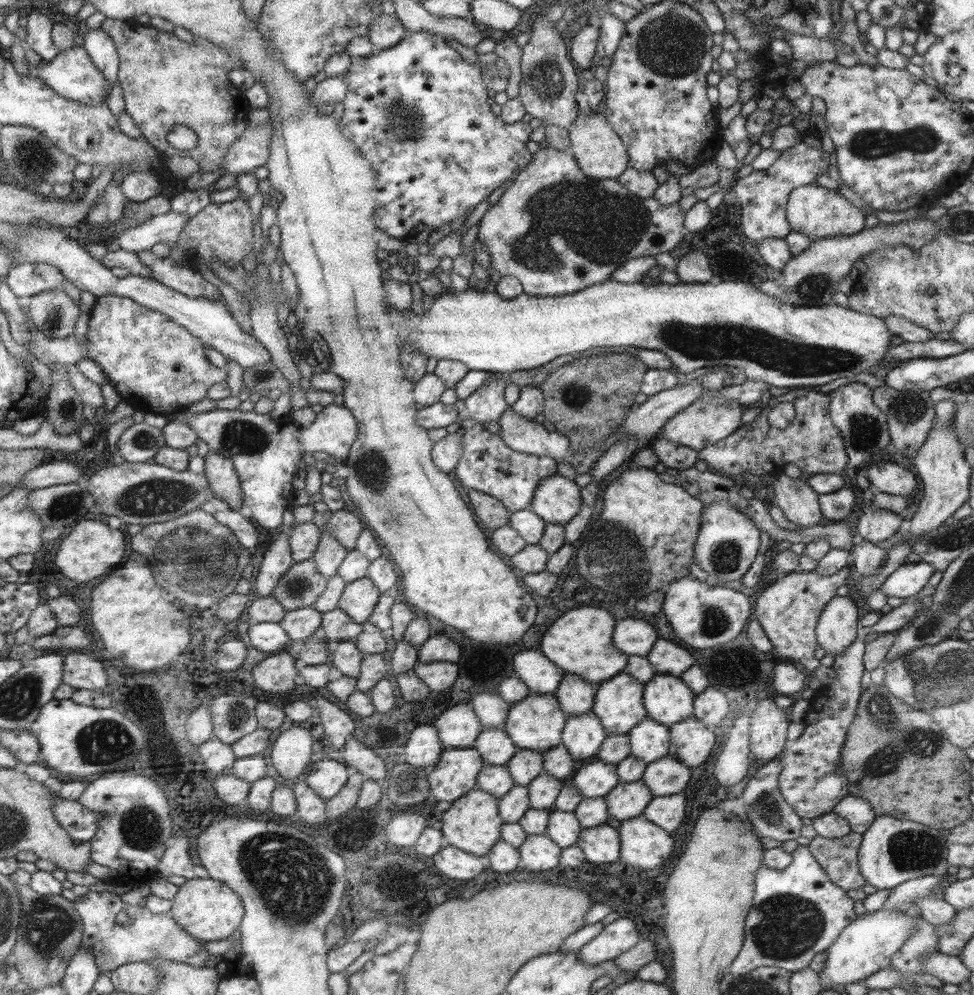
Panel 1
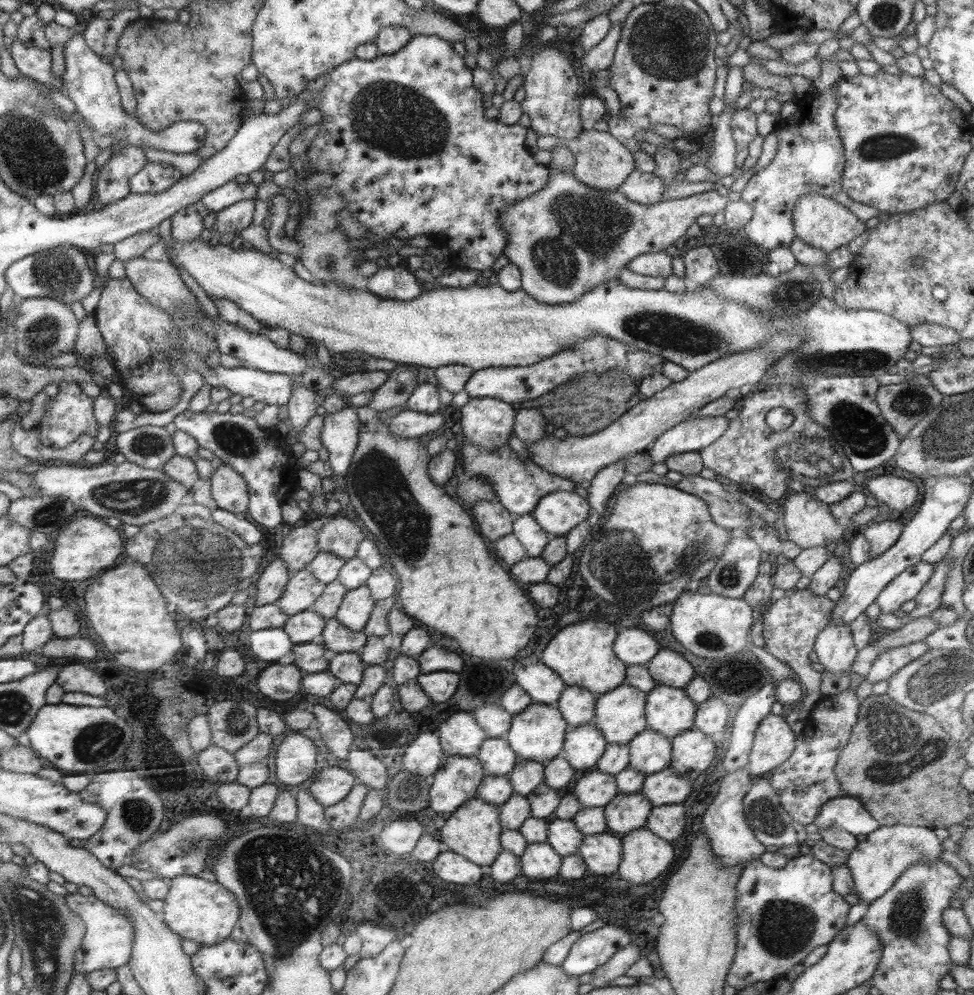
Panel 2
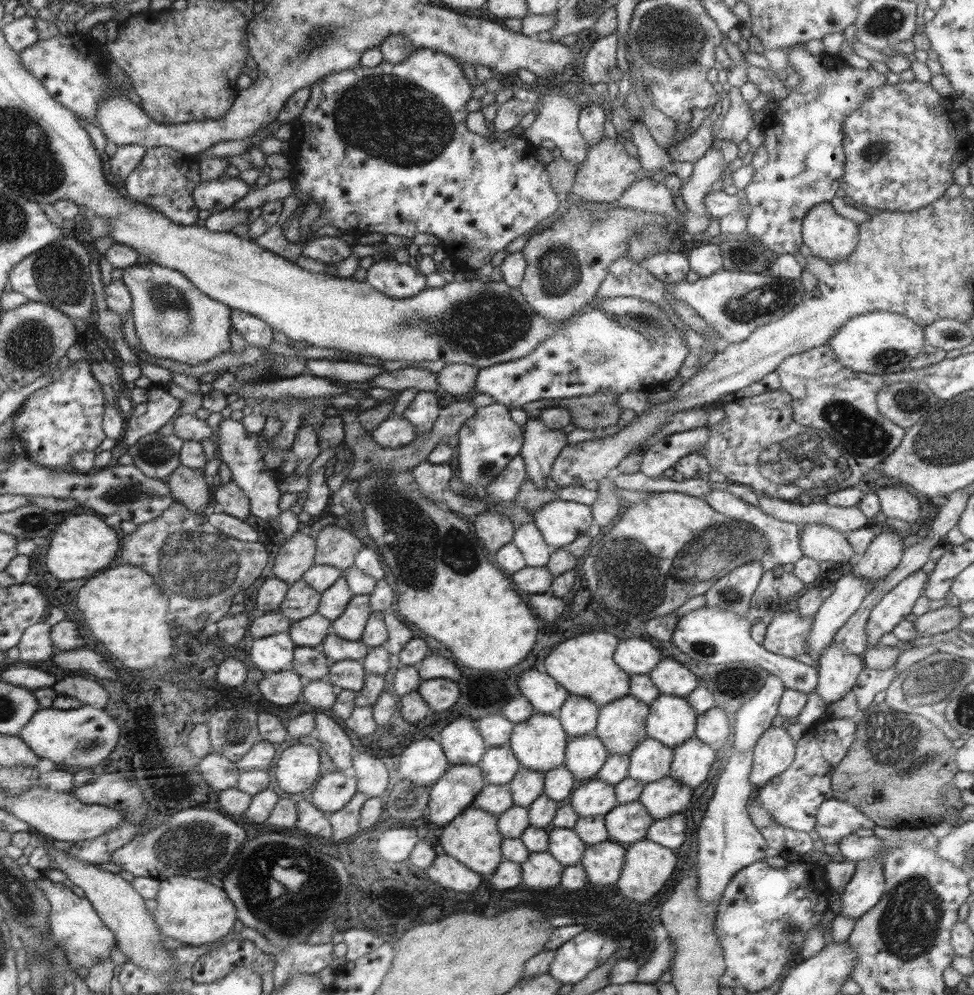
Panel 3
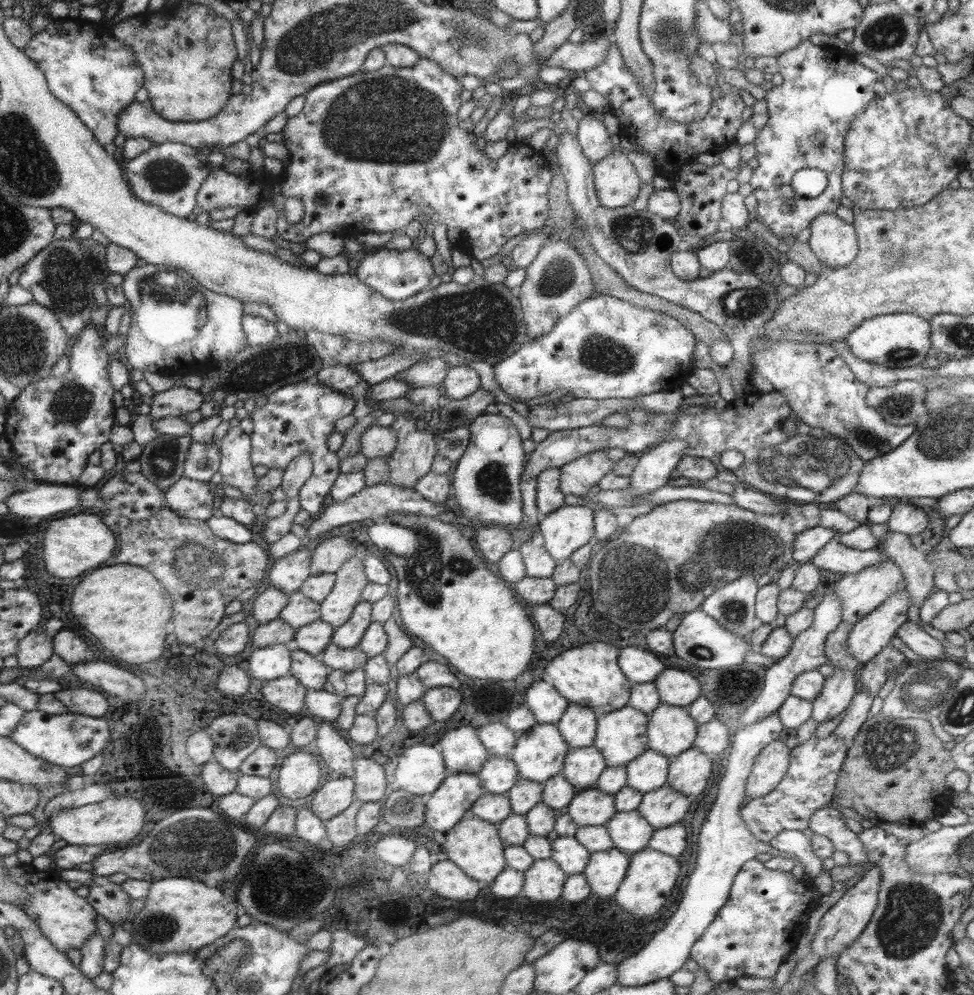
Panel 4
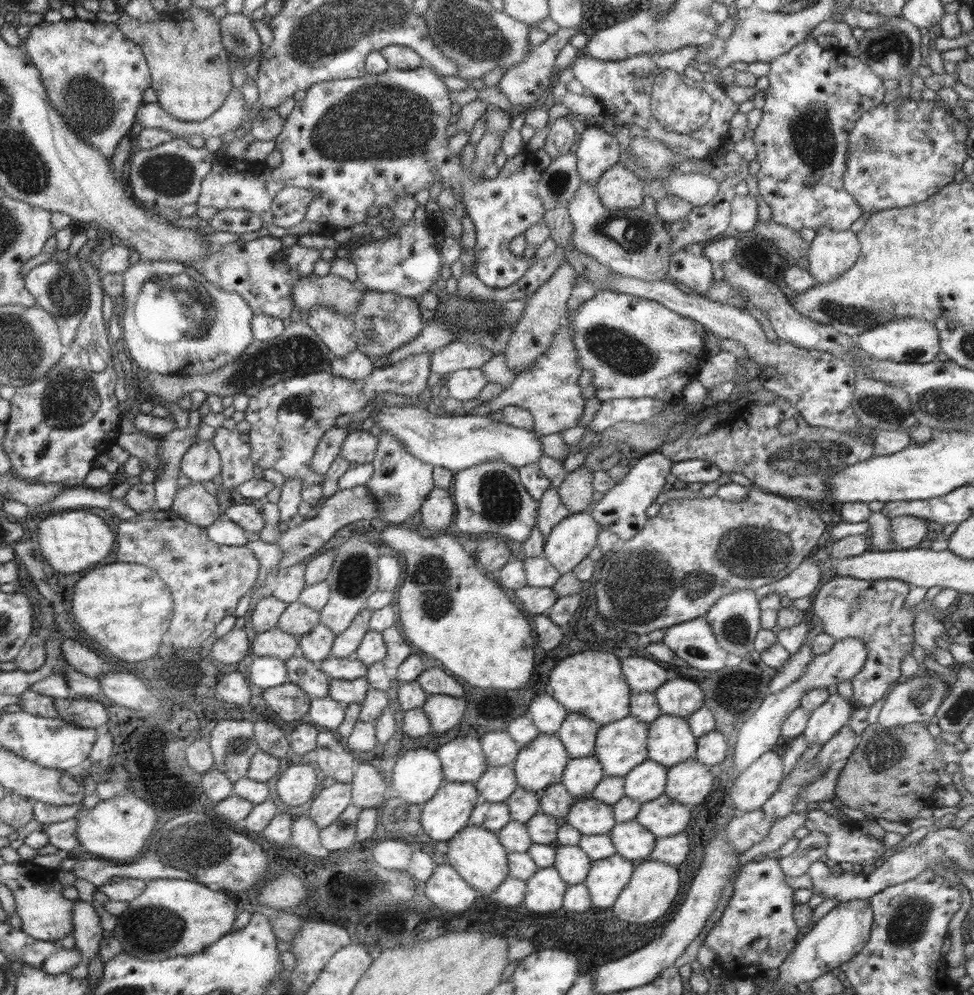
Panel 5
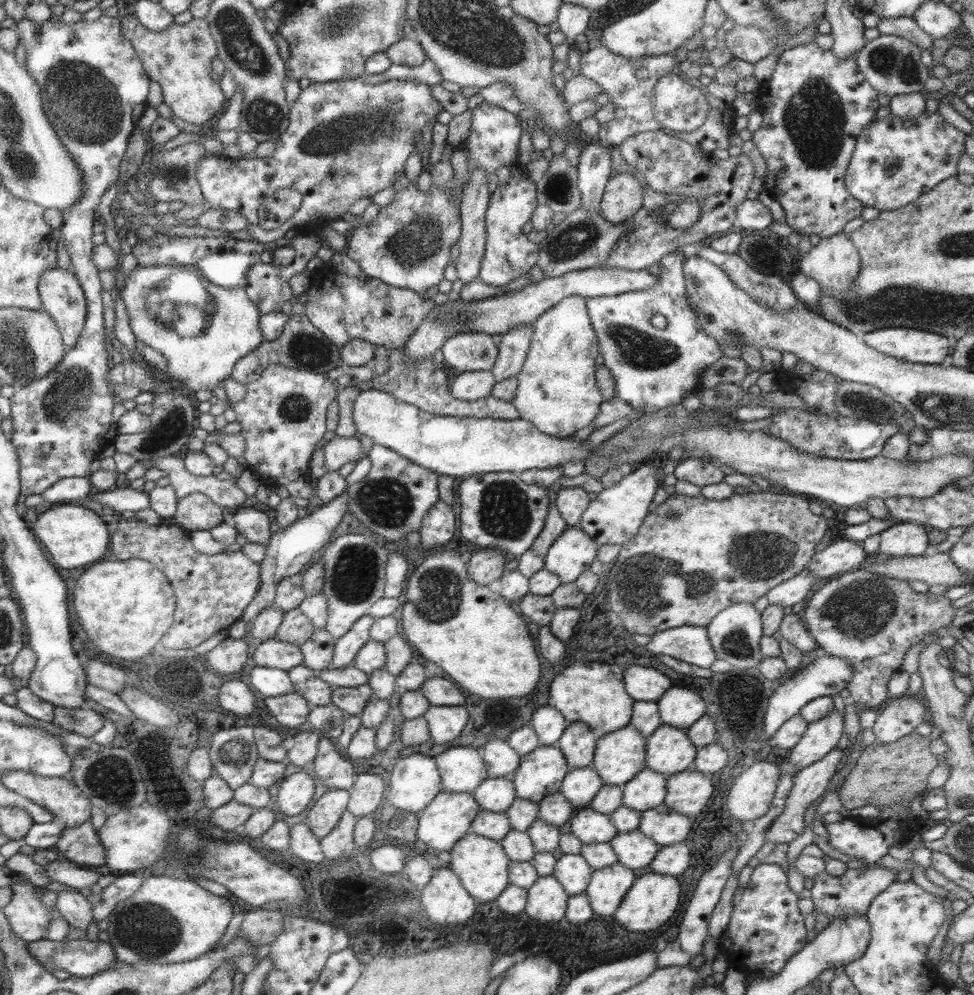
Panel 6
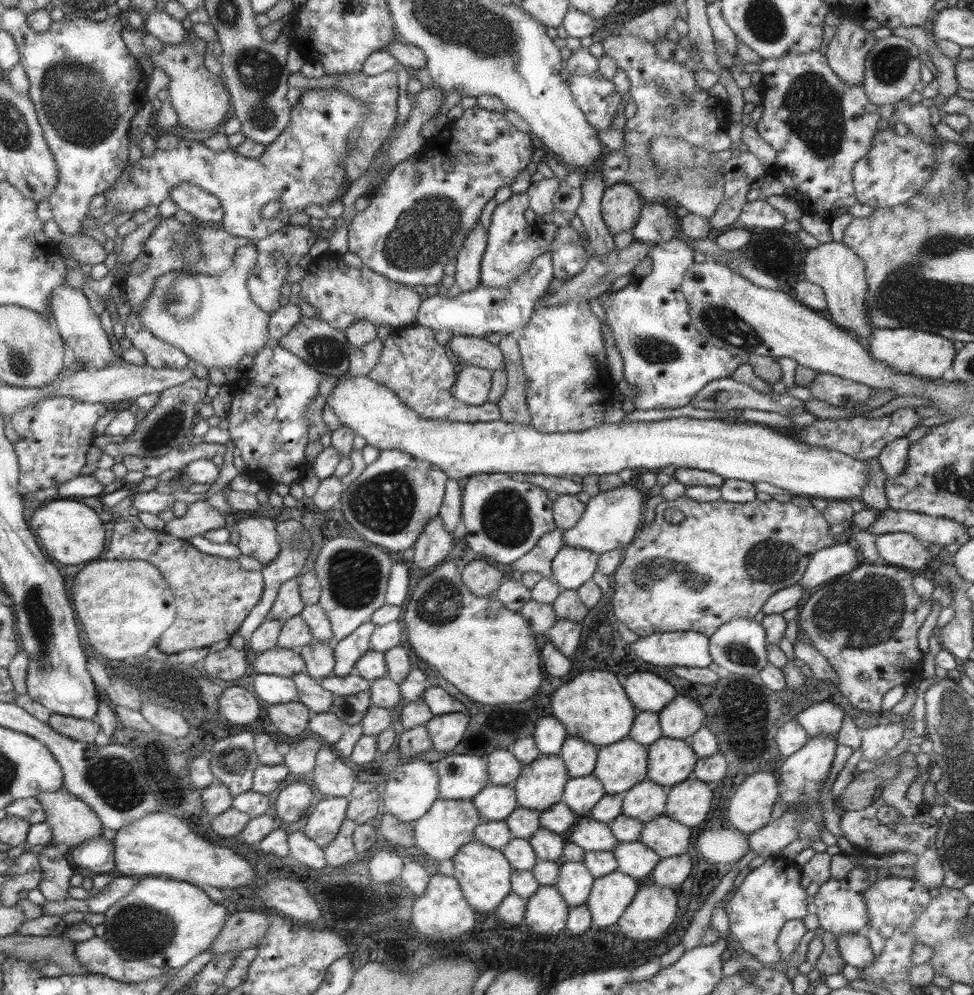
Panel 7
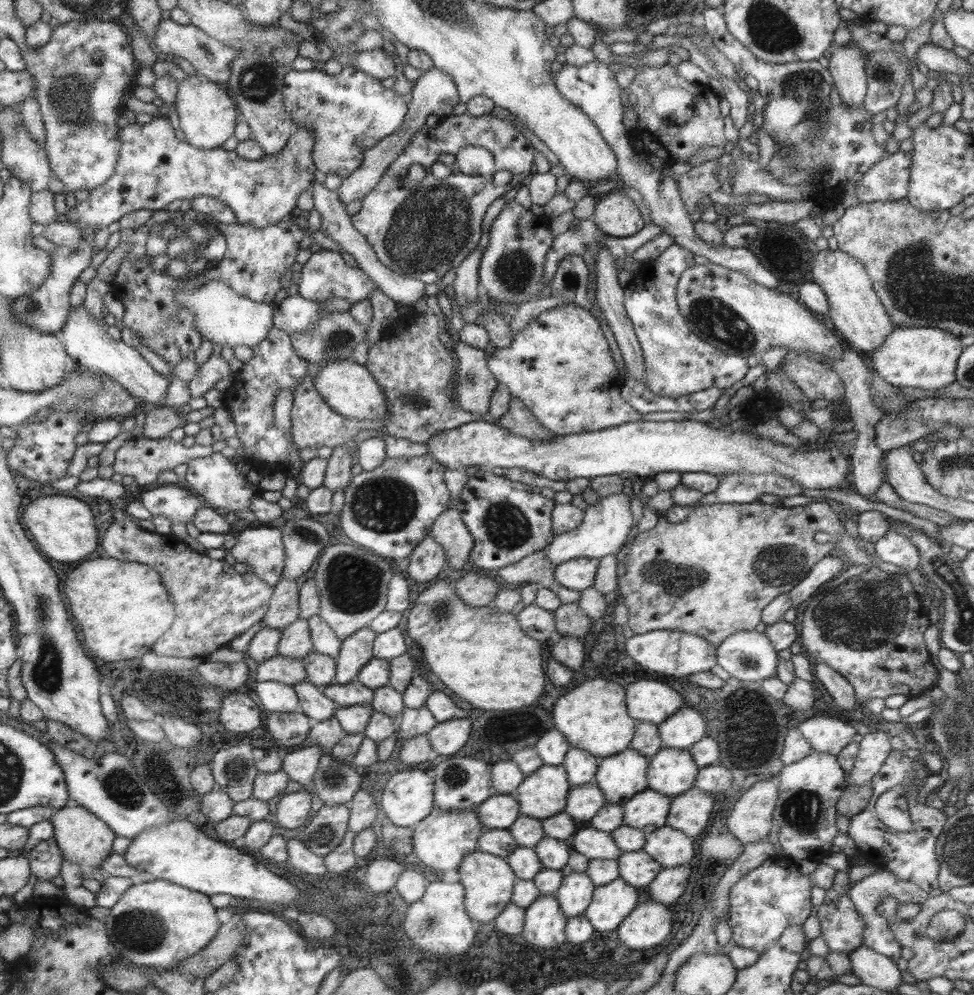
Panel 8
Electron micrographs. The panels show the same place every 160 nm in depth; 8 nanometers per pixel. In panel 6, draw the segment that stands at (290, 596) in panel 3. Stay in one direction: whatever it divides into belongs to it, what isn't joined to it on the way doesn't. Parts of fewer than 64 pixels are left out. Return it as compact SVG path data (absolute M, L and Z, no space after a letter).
M295 607L283 613L282 621L276 628L275 639L299 646L305 640L309 640L313 629L309 618Z

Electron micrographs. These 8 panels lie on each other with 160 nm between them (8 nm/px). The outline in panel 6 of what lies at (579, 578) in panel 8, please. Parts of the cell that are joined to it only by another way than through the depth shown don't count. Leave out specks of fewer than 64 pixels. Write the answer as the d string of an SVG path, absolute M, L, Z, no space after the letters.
M578 525L568 526L549 545L544 567L561 583L574 581L596 559L598 544Z

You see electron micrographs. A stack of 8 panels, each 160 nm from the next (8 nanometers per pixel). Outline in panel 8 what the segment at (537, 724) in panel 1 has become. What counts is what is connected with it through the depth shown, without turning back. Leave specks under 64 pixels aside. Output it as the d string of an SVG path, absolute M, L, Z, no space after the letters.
M542 764L524 775L513 795L521 815L544 819L564 810L570 787L562 764Z

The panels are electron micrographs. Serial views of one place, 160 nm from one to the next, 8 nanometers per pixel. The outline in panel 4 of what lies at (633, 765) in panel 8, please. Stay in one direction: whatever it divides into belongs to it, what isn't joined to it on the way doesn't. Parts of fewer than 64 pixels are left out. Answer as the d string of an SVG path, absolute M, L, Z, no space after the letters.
M627 704L596 717L595 748L605 758L606 766L623 767L647 748L646 724L648 715Z

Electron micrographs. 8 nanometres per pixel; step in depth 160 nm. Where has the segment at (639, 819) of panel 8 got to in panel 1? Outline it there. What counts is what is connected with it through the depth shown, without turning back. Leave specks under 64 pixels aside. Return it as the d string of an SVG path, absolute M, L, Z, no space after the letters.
M645 717L628 732L630 754L643 759L646 764L668 754L669 729L664 724Z

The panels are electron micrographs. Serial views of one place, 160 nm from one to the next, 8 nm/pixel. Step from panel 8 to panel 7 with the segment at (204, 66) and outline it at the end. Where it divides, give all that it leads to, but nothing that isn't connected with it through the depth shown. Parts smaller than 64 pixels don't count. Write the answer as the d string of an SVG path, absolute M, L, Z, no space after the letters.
M151 10L143 21L145 30L165 44L177 44L186 39L181 22L174 20L163 10Z

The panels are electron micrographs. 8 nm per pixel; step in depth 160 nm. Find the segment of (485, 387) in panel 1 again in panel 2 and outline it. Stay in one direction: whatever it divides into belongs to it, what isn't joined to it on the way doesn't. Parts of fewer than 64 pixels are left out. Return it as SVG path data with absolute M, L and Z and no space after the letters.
M470 398L459 408L463 436L472 445L498 449L513 434L516 411L497 398Z

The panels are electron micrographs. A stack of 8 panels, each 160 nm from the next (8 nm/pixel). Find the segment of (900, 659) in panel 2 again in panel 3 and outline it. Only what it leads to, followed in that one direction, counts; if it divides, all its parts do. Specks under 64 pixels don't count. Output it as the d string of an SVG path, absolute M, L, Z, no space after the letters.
M893 665L883 670L863 667L852 687L852 692L856 696L858 711L862 711L868 704L871 704L873 696L886 689L895 675L896 671Z

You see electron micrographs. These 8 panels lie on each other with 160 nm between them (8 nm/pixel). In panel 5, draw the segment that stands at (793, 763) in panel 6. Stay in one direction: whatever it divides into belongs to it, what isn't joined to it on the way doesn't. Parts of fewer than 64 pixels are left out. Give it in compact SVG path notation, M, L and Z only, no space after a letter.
M838 693L828 694L826 701L814 708L809 715L806 727L801 735L805 737L807 746L822 745L847 724L851 716L852 701L846 701Z

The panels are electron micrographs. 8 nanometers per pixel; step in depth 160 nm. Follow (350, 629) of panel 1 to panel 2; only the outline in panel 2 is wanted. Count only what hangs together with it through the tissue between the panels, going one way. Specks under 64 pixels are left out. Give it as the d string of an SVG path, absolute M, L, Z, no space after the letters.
M335 617L325 619L321 636L322 646L335 653L356 652L359 655L367 640L363 631L349 630Z

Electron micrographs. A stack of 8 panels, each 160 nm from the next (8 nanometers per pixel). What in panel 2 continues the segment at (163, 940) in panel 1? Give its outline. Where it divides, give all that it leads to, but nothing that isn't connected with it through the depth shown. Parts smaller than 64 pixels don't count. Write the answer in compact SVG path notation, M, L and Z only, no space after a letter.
M79 893L63 896L67 907L81 918L85 926L85 934L79 948L74 952L74 972L89 973L95 970L109 968L116 970L123 966L129 959L134 939L134 929L131 920L123 916L119 910L113 910L105 902L101 902L96 896L81 895Z

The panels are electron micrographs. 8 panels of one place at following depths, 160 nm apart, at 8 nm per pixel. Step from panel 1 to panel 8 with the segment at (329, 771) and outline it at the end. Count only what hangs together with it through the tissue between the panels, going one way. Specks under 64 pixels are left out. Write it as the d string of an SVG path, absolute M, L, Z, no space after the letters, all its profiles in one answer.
M323 804L323 806L316 812L316 815L311 819L307 826L304 826L299 836L299 841L305 844L310 852L313 852L315 856L325 856L335 849L335 846L339 846L343 835L348 830L348 818L349 811L348 806L344 804Z

